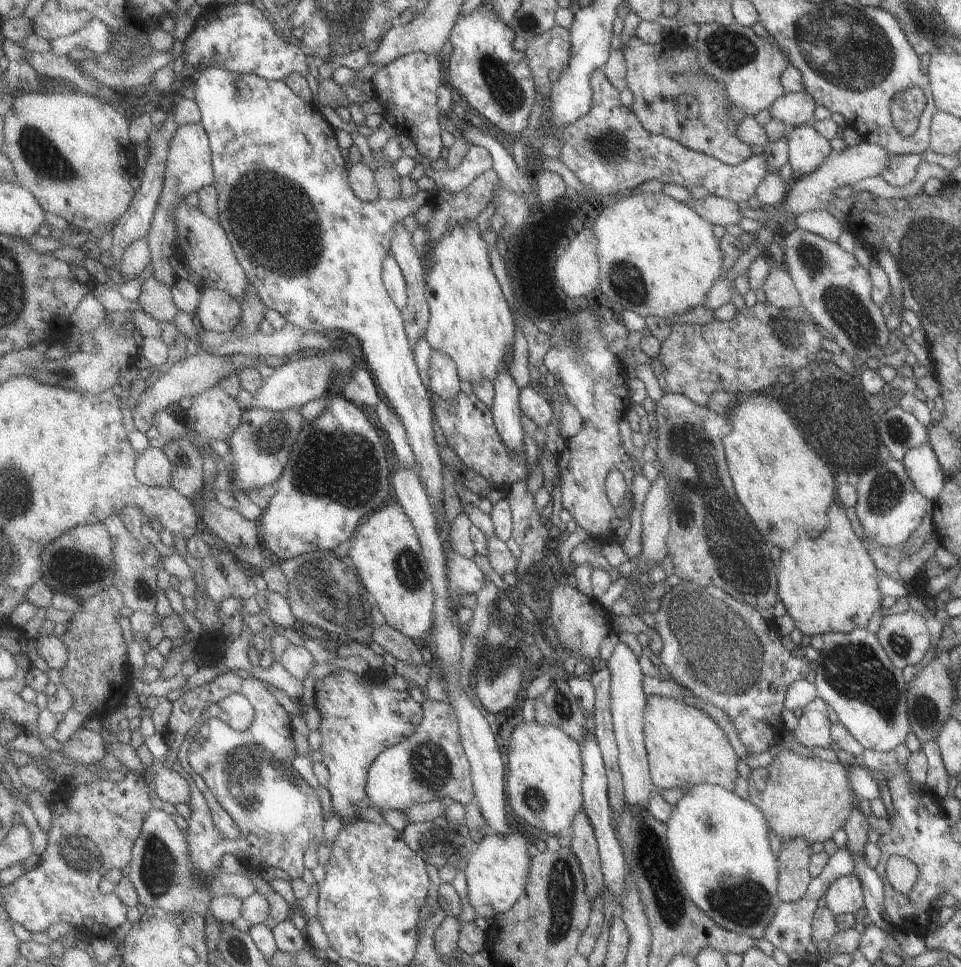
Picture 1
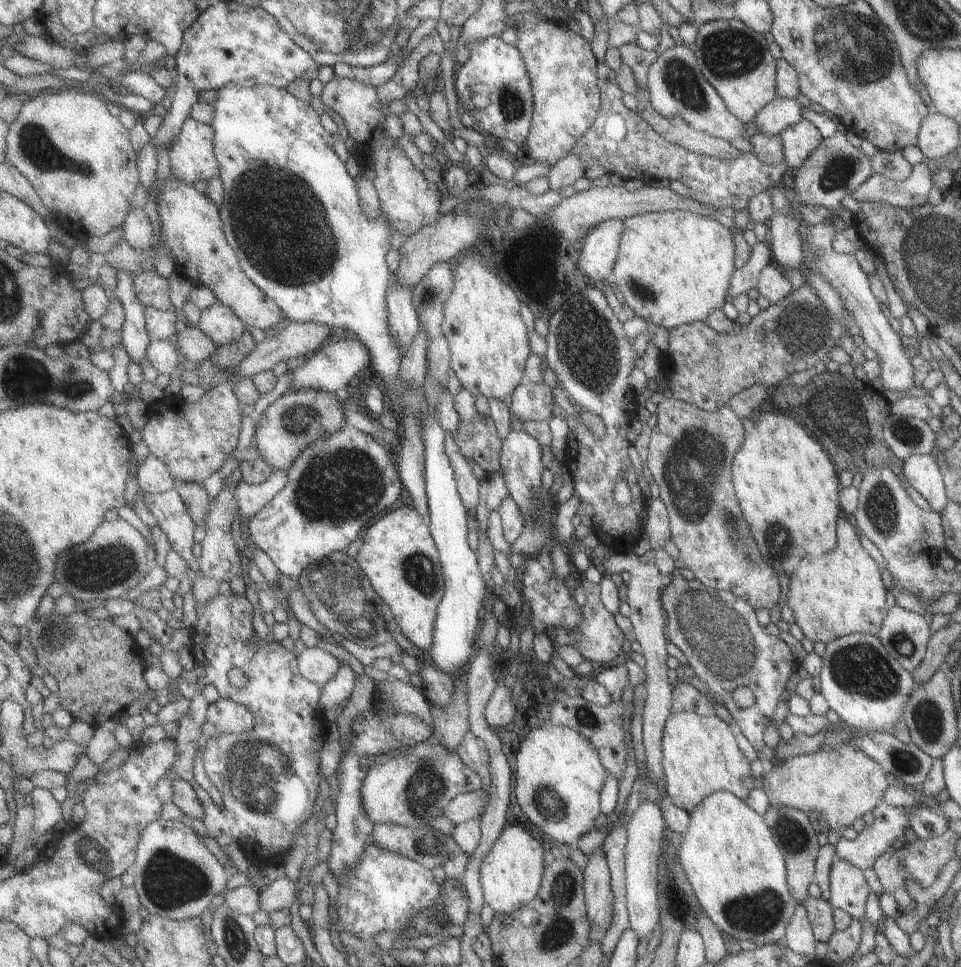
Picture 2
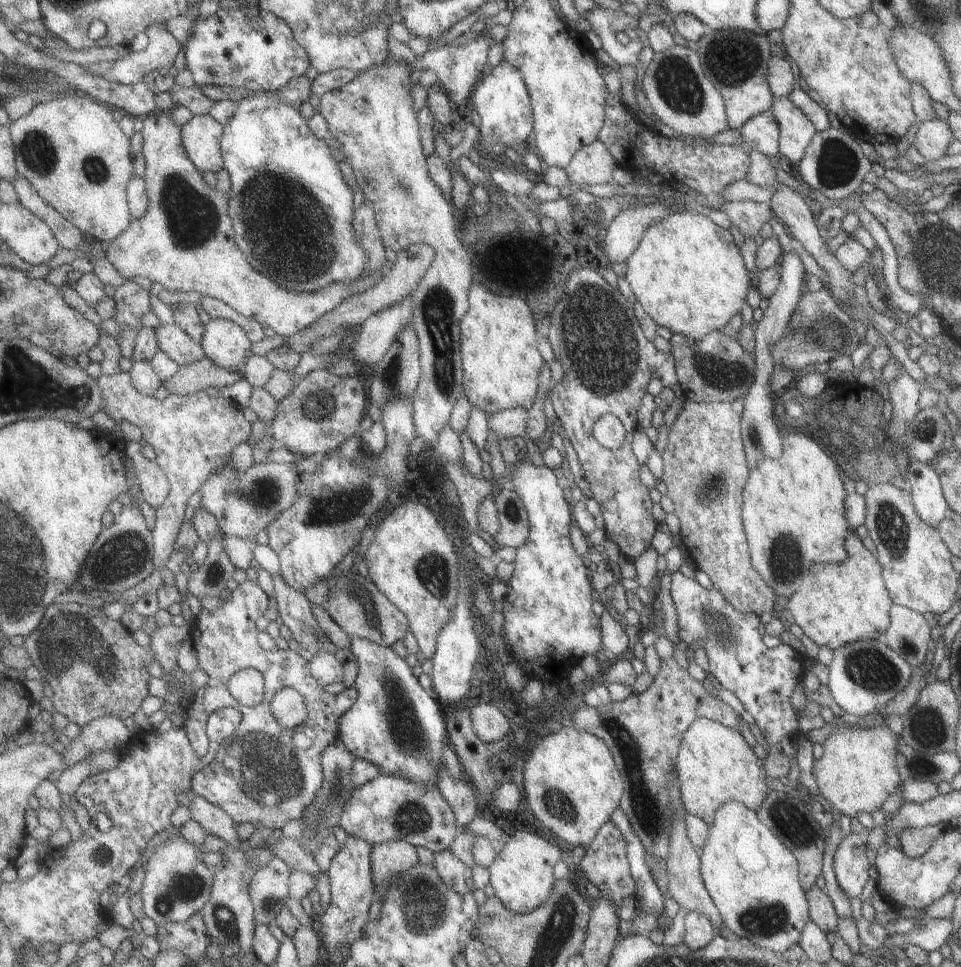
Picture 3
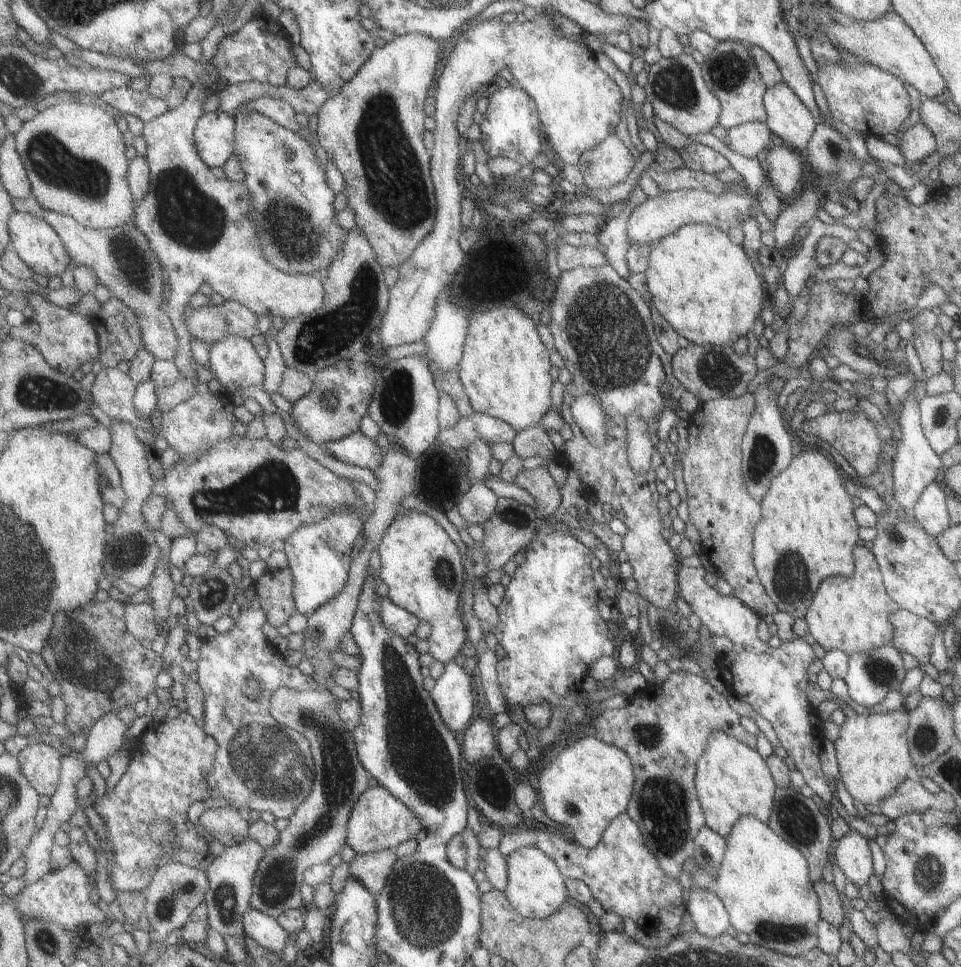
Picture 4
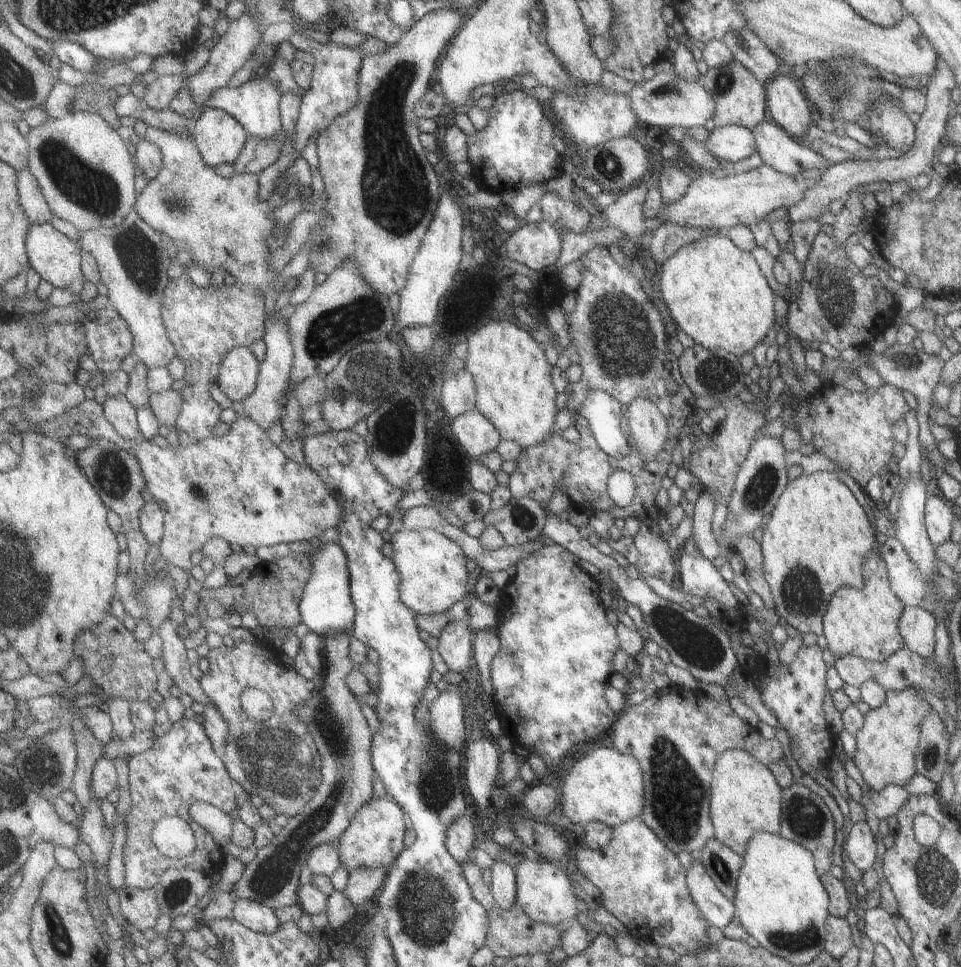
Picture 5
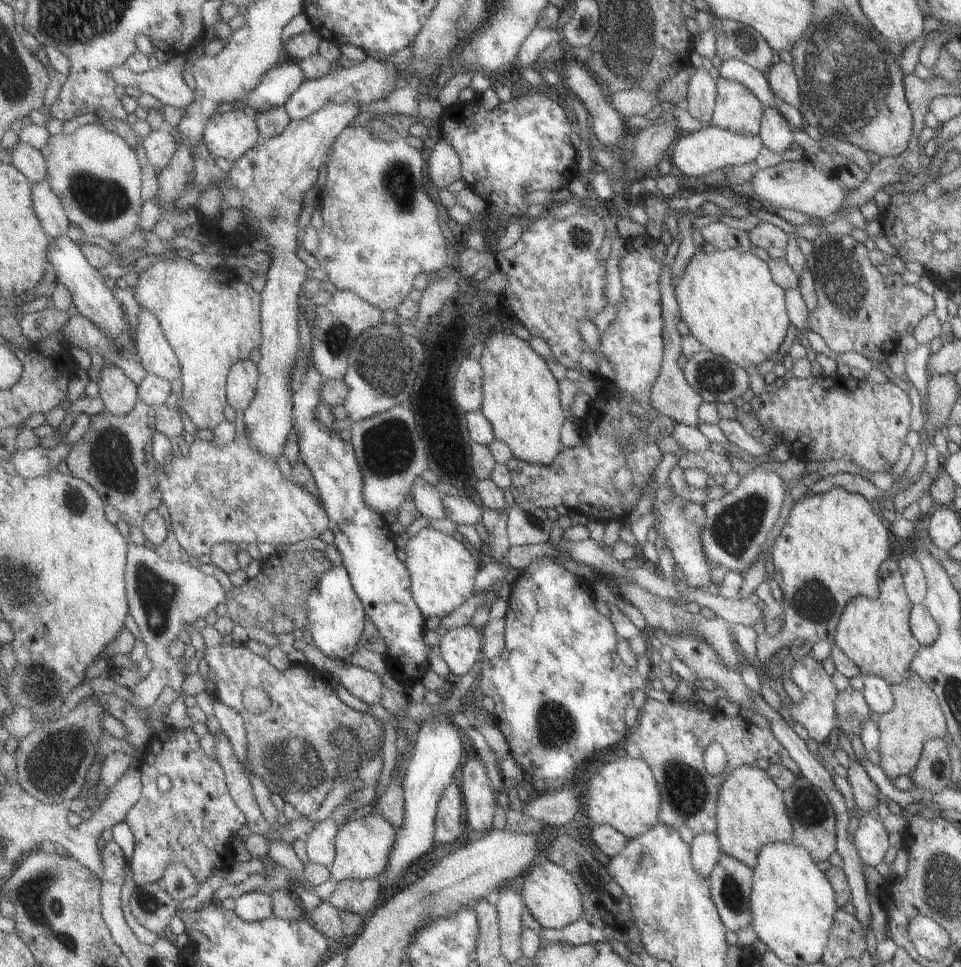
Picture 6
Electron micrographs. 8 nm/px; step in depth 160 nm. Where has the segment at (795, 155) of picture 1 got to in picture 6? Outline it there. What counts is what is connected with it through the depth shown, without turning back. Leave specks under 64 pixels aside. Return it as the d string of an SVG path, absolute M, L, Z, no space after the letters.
M774 59L766 70L765 75L773 96L782 103L797 109L801 92L794 68L790 64Z

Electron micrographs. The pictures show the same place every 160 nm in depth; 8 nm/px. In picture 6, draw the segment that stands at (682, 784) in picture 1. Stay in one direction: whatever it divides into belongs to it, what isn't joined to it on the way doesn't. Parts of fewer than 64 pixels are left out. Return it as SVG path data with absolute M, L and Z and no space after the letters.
M744 765L732 770L721 787L717 806L717 828L715 831L718 834L722 851L744 862L752 869L757 866L758 853L765 845L789 843L793 840L793 824L784 804L783 792L771 781L764 769Z

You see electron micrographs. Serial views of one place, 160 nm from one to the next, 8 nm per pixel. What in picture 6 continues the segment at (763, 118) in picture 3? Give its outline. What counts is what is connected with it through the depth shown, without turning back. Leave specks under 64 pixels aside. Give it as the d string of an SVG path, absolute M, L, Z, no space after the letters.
M711 125L683 133L671 148L669 160L679 173L687 177L704 177L728 166L750 163L763 148L764 144L757 135L742 135Z

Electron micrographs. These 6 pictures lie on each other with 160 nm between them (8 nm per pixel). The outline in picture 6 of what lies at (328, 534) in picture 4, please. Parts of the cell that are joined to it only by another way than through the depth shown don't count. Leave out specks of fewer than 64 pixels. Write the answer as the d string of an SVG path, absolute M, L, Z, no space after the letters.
M343 564L335 565L323 576L315 592L308 598L308 619L308 629L314 643L323 654L332 659L347 661L360 646L359 640L365 630L367 612Z

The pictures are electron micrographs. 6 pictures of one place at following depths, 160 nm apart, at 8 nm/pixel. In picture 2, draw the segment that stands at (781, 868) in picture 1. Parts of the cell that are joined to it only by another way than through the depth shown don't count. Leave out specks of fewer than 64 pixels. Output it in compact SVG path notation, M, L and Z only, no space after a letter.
M768 806L765 814L762 815L773 834L773 842L777 846L783 860L785 860L785 884L789 890L789 896L800 902L805 898L807 886L811 884L813 877L813 862L817 859L817 842L815 842L815 832L807 820L807 816L797 809L784 806Z

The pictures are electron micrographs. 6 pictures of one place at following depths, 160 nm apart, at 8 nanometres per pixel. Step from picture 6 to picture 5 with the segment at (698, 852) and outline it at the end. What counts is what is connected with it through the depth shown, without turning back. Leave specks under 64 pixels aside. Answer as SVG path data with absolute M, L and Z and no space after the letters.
M698 854L692 856L692 865L687 870L689 890L710 925L723 929L735 918L736 904L719 890Z

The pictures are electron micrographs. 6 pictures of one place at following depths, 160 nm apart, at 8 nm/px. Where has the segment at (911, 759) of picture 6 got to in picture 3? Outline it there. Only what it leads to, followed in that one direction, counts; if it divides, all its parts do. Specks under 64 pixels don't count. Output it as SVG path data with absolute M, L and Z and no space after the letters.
M820 684L817 690L804 694L806 700L834 711L834 722L839 725L824 740L821 756L813 761L811 772L821 796L832 804L841 816L849 818L855 817L857 812L872 813L879 809L901 781L896 769L898 741L901 736L891 731L886 723L866 729L845 725L825 684Z

